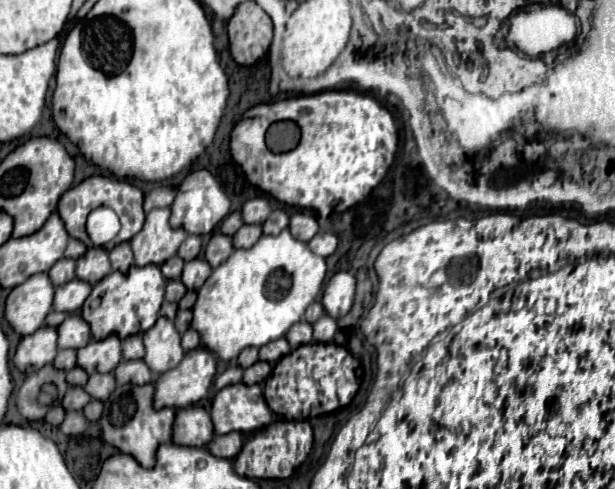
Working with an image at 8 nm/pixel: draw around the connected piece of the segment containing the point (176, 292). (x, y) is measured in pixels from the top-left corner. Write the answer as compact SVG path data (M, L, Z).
M172 280L166 286L166 300L168 302L178 302L186 294L186 286L180 280Z

